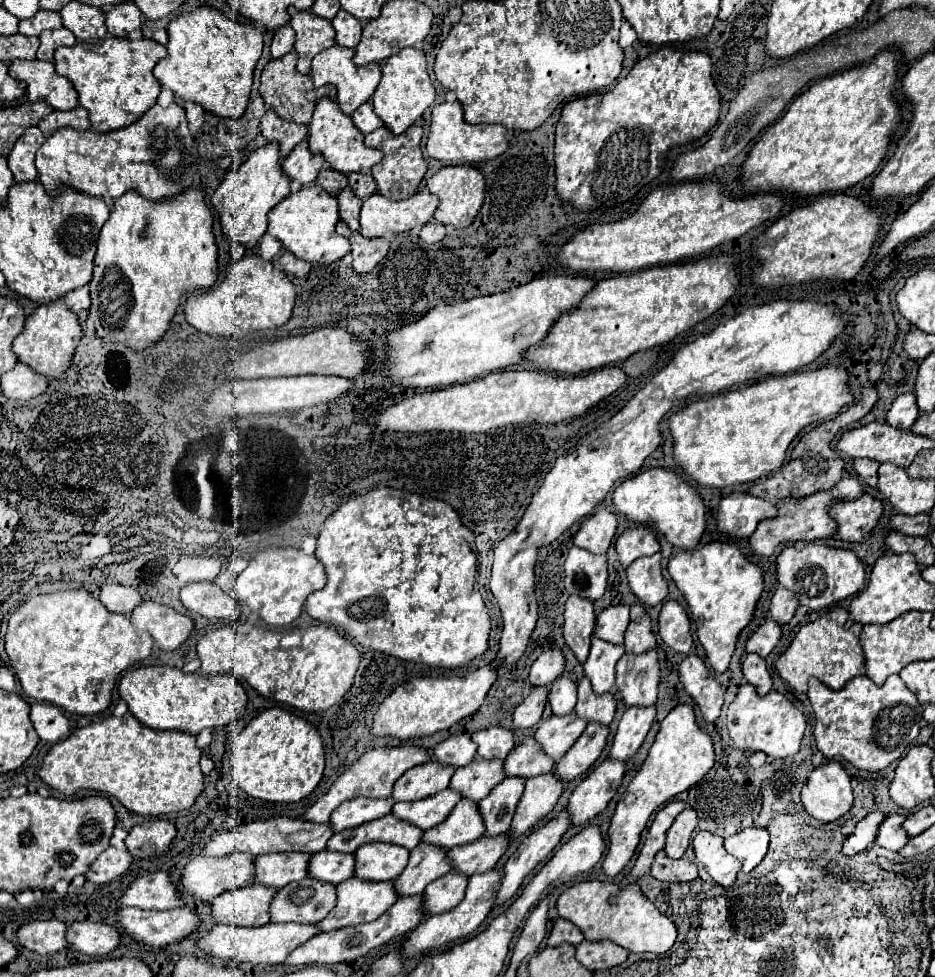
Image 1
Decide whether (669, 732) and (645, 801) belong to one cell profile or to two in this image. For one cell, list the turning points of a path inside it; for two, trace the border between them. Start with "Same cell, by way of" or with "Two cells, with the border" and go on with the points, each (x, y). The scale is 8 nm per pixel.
Same cell, by way of (661, 797)

